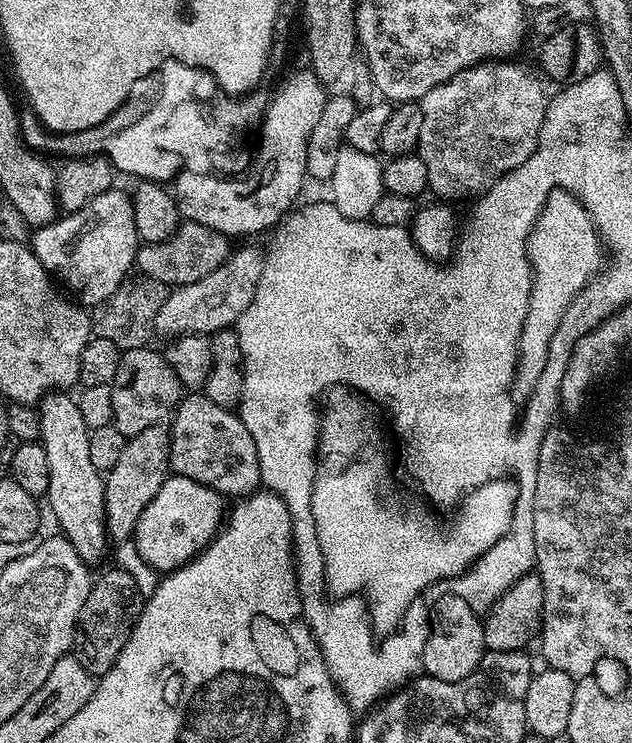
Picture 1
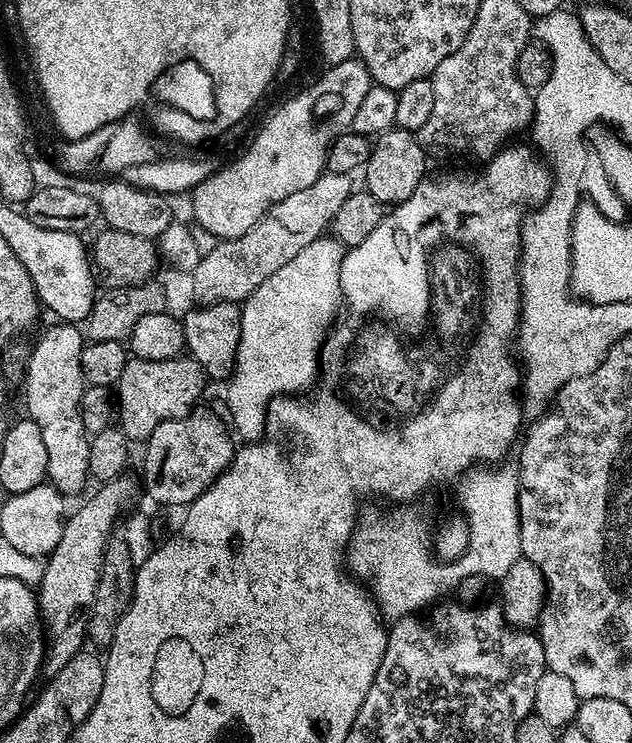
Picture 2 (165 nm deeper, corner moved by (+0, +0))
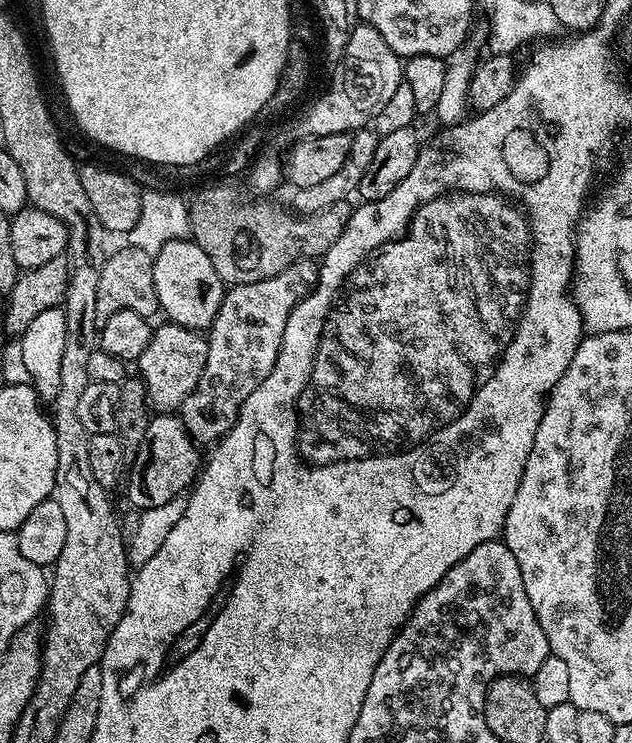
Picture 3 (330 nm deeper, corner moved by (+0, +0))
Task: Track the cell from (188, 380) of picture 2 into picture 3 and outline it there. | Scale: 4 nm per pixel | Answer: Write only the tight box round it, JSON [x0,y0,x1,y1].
[138,322,208,414]

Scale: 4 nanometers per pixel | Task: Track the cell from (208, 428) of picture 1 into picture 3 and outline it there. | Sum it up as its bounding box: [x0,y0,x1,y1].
[127,414,201,510]

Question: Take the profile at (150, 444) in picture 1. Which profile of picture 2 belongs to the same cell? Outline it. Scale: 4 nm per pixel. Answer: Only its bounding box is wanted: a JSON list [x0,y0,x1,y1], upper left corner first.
[38,474,142,673]

